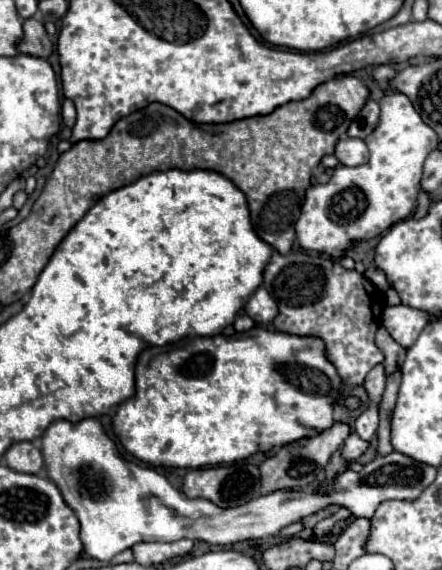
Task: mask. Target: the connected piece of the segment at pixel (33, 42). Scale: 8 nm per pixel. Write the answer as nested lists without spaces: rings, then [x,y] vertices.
[[[29,18],[23,22],[23,40],[19,42],[19,52],[21,54],[29,54],[29,56],[37,56],[37,58],[49,58],[53,44],[45,34],[45,28],[41,22],[37,22],[35,18]]]

